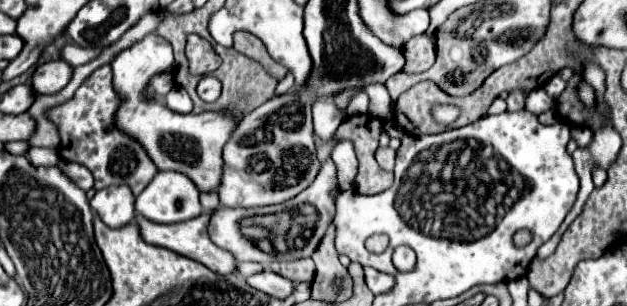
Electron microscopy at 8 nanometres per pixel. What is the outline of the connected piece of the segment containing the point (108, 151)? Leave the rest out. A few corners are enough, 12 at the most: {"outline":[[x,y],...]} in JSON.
{"outline":[[103,65],[47,109],[61,159],[97,191],[139,195],[157,169],[111,125],[119,95]]}

